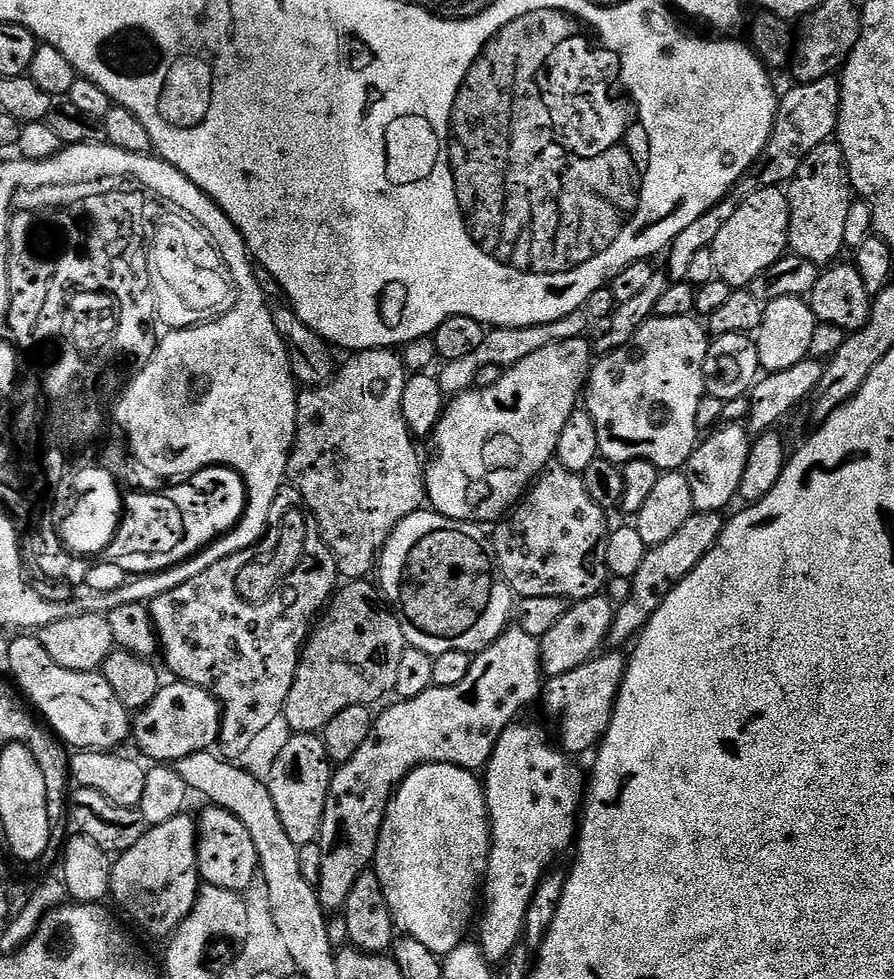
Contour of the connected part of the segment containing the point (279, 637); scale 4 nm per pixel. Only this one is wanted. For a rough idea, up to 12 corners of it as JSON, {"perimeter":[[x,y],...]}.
{"perimeter":[[309,527],[268,600],[226,558],[150,602],[177,681],[240,758],[284,715],[336,553]]}

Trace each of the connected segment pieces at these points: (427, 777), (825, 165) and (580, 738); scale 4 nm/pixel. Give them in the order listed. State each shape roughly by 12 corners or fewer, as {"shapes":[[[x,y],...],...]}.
{"shapes":[[[418,765],[374,875],[434,955],[469,935],[492,825],[481,777]],[[840,145],[810,150],[786,191],[789,249],[839,261],[854,202]],[[597,654],[542,688],[563,751],[595,749],[612,721],[625,657]]]}

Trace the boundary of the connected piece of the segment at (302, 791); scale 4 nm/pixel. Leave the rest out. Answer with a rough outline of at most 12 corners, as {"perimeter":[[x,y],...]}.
{"perimeter":[[292,734],[266,783],[290,842],[317,843],[334,764]]}

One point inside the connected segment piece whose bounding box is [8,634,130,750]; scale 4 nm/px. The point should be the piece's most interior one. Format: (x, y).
(84, 711)

